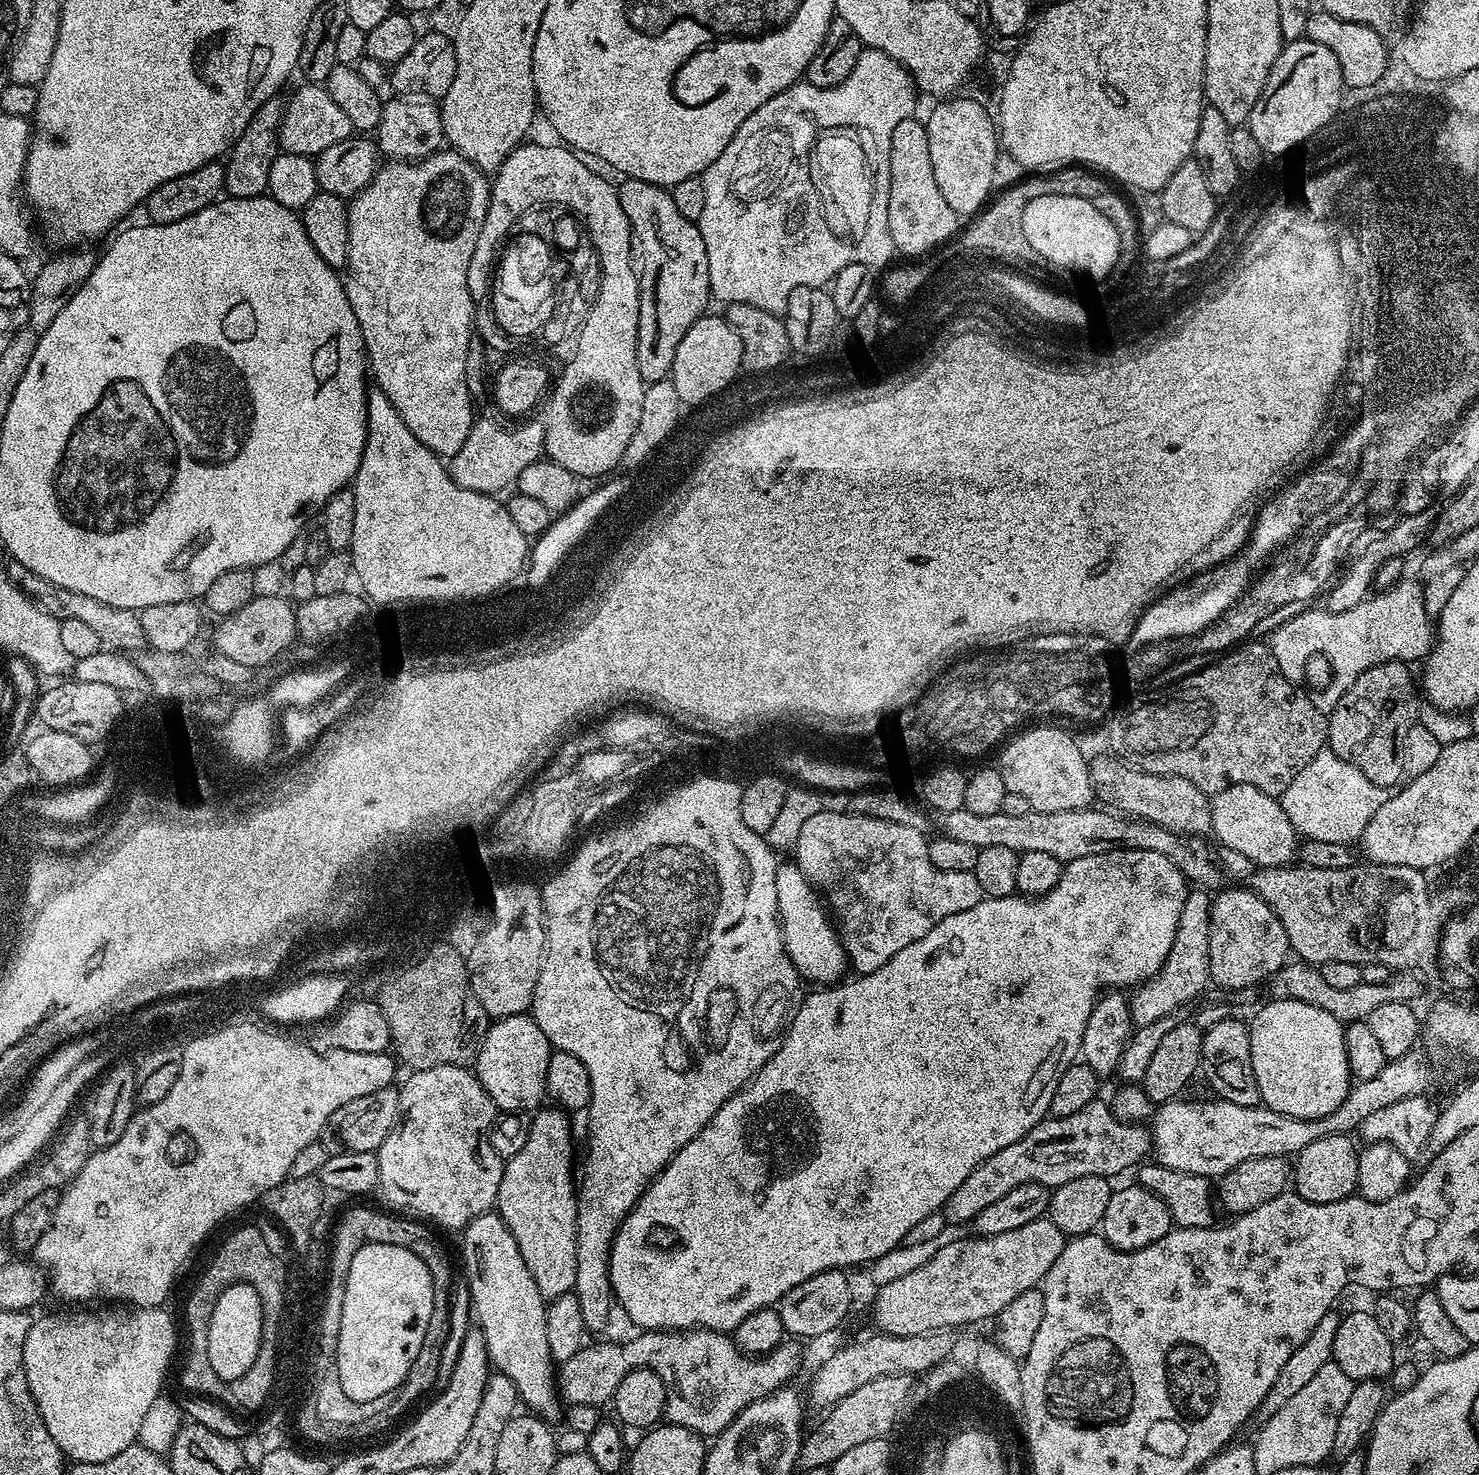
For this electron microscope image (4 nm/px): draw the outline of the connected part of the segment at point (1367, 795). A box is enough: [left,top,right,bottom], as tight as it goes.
[1279,751,1381,845]

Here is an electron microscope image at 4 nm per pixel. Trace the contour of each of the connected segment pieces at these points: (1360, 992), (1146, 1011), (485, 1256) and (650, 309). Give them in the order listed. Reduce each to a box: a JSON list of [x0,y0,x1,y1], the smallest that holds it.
[[1268,960,1420,1026],[1131,890,1210,1026],[462,1211,562,1421],[619,179,712,385]]

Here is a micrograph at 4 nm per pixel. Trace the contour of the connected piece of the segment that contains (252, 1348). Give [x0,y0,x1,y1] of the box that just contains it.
[206,1284,263,1381]

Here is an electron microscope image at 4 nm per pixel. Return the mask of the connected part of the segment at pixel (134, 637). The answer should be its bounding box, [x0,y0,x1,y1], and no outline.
[7,559,146,654]

